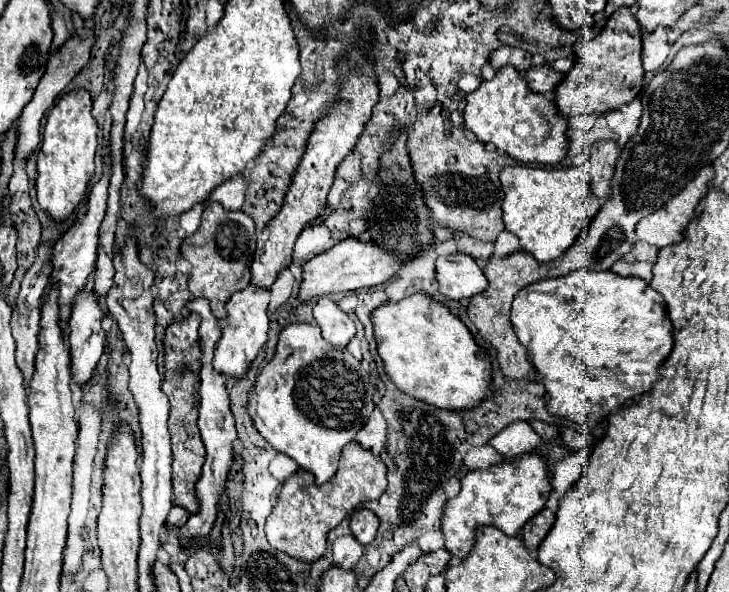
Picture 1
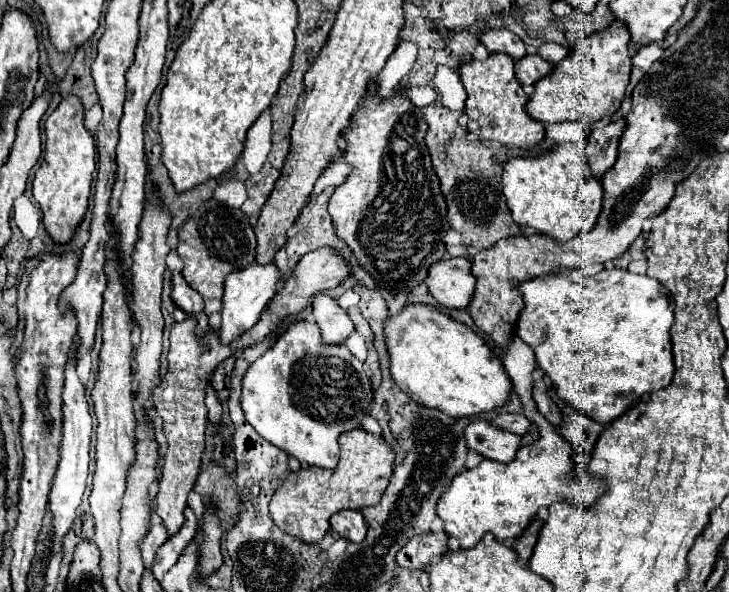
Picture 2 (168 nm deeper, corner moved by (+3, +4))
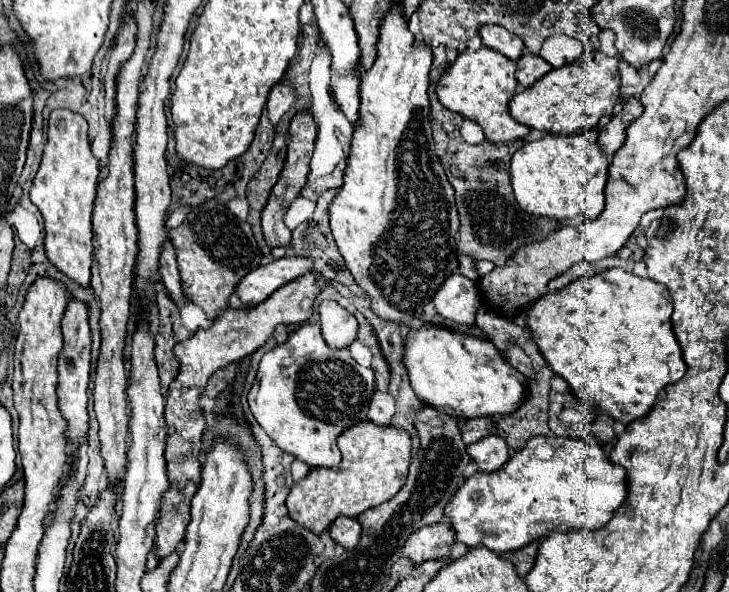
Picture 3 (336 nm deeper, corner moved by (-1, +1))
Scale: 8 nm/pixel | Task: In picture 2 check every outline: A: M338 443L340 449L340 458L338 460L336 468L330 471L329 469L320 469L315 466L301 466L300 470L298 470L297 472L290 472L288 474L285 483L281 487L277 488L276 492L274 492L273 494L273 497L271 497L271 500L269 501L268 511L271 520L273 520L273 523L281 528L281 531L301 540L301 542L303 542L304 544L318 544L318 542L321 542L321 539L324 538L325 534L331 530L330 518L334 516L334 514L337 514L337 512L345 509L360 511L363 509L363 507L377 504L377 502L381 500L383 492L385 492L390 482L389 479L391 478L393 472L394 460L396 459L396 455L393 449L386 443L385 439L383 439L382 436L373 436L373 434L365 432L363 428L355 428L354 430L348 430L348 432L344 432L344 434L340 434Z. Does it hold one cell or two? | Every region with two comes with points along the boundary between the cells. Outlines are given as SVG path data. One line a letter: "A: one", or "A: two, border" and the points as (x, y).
A: one

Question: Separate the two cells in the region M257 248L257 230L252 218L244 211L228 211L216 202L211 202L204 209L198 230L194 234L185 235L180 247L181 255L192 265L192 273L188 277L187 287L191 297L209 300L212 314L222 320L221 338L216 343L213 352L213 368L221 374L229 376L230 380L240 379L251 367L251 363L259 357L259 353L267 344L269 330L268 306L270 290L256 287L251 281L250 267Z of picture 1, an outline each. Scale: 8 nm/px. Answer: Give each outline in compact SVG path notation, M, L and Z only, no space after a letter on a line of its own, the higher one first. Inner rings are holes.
M216 202L204 209L198 230L185 235L180 247L181 255L192 265L187 287L191 297L209 300L212 314L226 319L225 305L236 291L243 290L251 282L250 267L257 248L257 230L252 218L244 211L228 211Z
M252 281L245 286L243 290L236 291L228 299L228 303L225 305L227 312L226 319L222 320L222 332L221 338L216 343L216 347L213 352L213 368L221 374L229 376L230 380L240 379L248 371L248 367L251 367L251 363L259 357L259 353L264 349L267 344L268 330L269 330L269 313L268 306L270 303L270 290L256 287Z

